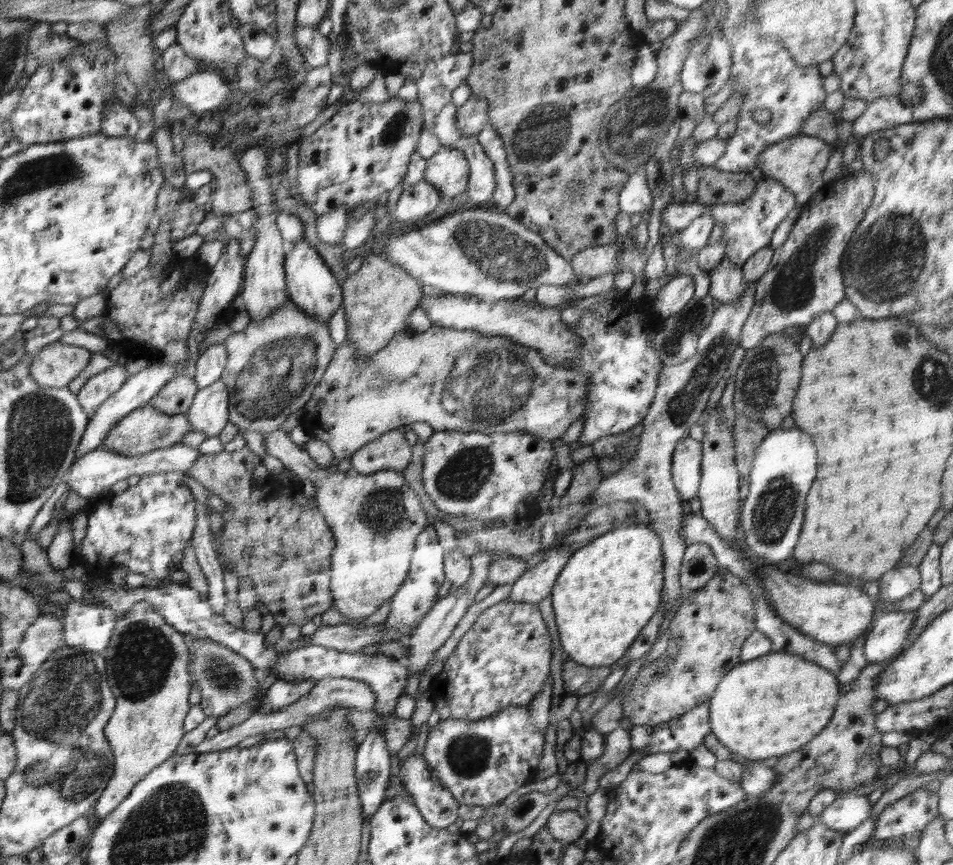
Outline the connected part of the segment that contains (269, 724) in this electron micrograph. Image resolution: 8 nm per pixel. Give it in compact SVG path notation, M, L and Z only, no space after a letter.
M348 677L340 678L322 678L315 681L315 686L305 695L300 697L295 703L292 703L274 713L260 713L248 717L242 724L238 724L229 730L220 732L217 736L210 739L204 739L193 749L194 754L206 753L210 751L220 751L226 748L237 746L244 738L265 734L270 731L282 731L288 727L300 726L310 715L316 715L332 706L352 707L359 711L372 711L372 706L376 702L376 695L372 687L366 681L351 679Z

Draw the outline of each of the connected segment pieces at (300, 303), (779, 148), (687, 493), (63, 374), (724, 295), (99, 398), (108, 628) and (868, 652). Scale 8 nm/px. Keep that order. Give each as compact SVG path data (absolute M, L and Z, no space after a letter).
M304 238L287 246L287 258L284 261L286 288L289 298L302 312L306 312L310 318L329 322L340 308L343 292L332 271L313 247Z
M799 134L796 137L780 140L766 148L758 158L754 175L772 177L782 183L796 197L796 202L805 206L824 184L822 176L824 176L830 152L832 148L826 141L818 137Z
M686 436L676 445L672 456L671 478L682 501L697 497L702 456L703 449L699 440Z
M58 339L32 358L30 373L41 385L60 388L86 368L90 356L87 348L62 343Z
M724 258L716 266L706 270L710 274L708 292L710 297L724 304L740 300L747 286L743 280L741 268L734 266L730 260Z
M118 363L90 377L76 395L84 412L93 413L98 407L102 406L108 398L111 398L111 396L127 382L128 378L127 368L118 365Z
M83 601L62 603L64 609L63 640L70 647L103 654L119 618L112 607L86 604Z
M916 610L884 612L876 619L864 641L866 662L879 663L896 656L904 648L908 634L914 626L914 620L916 620Z

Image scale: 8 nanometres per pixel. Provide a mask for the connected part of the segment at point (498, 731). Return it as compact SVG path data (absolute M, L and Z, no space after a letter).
M530 705L504 708L502 711L496 713L495 715L488 716L487 719L440 720L439 724L436 727L430 729L422 757L426 759L426 763L428 763L428 767L430 767L430 770L432 770L432 774L434 774L436 778L440 779L440 783L442 783L452 793L454 799L456 799L456 801L458 801L460 804L483 807L492 806L492 804L501 804L507 796L510 796L510 794L514 792L514 790L518 790L520 786L524 786L524 784L526 784L526 780L528 780L530 772L532 772L534 768L538 768L540 758L542 758L542 752L546 739L544 738L544 733L540 733L538 730L535 730L535 727L532 725L531 721L532 716L530 716Z

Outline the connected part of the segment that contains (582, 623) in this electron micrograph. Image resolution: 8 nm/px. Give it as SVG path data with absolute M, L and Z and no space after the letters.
M646 525L622 526L597 536L572 553L551 591L552 606L563 652L578 664L611 667L624 656L632 640L658 610L664 589L664 555L656 531Z

